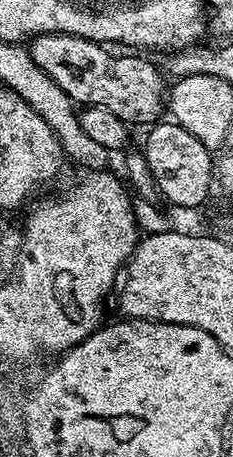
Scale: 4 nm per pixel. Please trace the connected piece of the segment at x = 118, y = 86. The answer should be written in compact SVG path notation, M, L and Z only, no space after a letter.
M37 34L28 46L34 64L81 107L106 108L129 124L155 123L166 110L166 78L159 65L144 58L131 58L128 52L116 55L108 50L111 49L107 45L73 34Z

